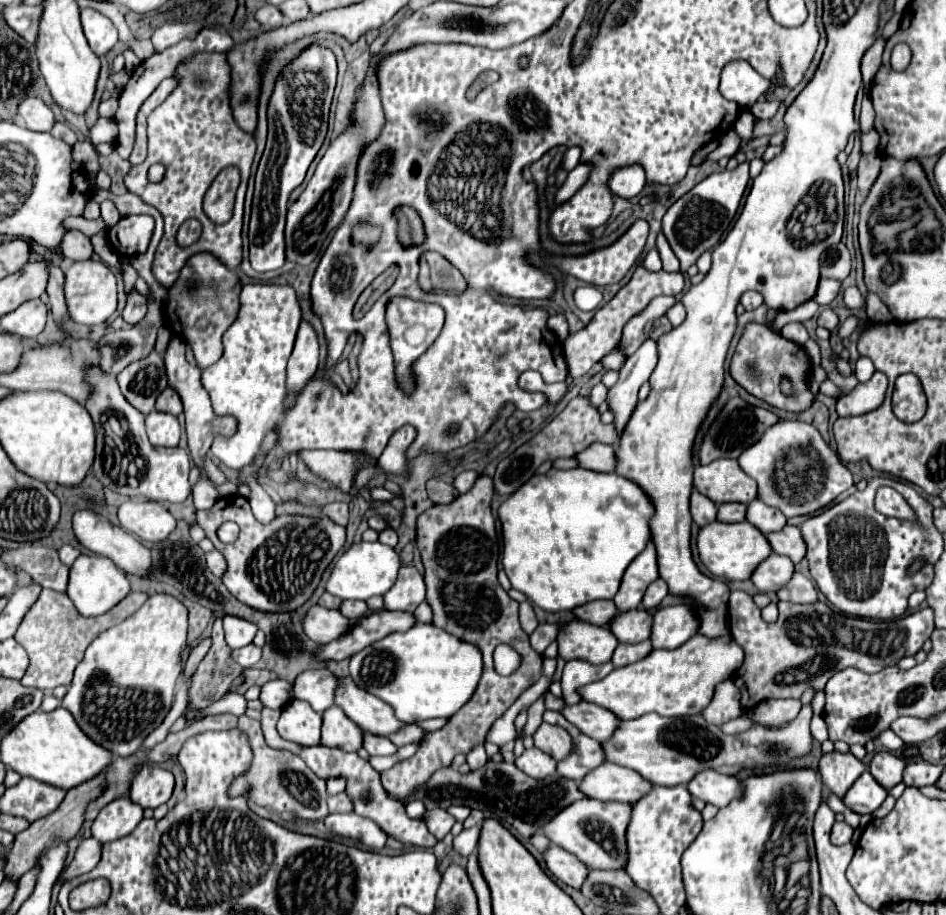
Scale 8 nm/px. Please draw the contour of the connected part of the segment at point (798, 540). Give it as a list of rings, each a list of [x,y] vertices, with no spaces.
[[[786,525],[784,529],[780,529],[776,533],[768,533],[766,539],[768,539],[774,553],[790,557],[792,563],[802,561],[804,555],[806,555],[806,543],[804,543],[802,533],[800,533],[798,527]]]

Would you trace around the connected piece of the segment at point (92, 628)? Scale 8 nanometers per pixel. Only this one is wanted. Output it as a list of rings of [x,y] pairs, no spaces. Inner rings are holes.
[[[42,589],[40,599],[28,611],[28,615],[24,617],[22,625],[18,627],[18,631],[14,635],[14,639],[26,649],[26,653],[30,657],[28,671],[20,679],[22,685],[38,687],[44,693],[50,693],[58,685],[70,685],[74,669],[82,661],[86,647],[102,631],[106,631],[112,625],[130,617],[134,613],[134,609],[138,609],[146,599],[148,599],[146,593],[134,593],[132,591],[118,605],[114,605],[114,609],[110,609],[110,613],[104,613],[102,617],[82,617],[74,609],[74,605],[72,605],[72,601],[66,593],[58,593],[58,591],[52,591],[52,589]]]

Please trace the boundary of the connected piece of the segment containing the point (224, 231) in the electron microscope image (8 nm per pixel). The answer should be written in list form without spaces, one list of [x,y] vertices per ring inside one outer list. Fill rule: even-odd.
[[[196,53],[190,61],[182,61],[174,71],[178,85],[168,95],[168,99],[148,117],[148,157],[144,163],[134,165],[126,177],[124,185],[128,191],[144,191],[148,205],[156,207],[164,219],[164,237],[156,249],[154,257],[154,277],[160,285],[170,289],[186,265],[188,257],[194,253],[208,251],[218,257],[228,269],[236,269],[242,263],[242,215],[244,215],[244,193],[250,179],[250,165],[256,153],[256,141],[252,133],[240,129],[230,113],[230,65],[224,53]],[[154,163],[166,165],[164,181],[150,183],[148,167]],[[236,165],[240,169],[242,181],[234,201],[234,215],[228,223],[216,225],[202,211],[202,197],[214,177],[224,169]],[[184,219],[198,219],[202,223],[202,237],[194,245],[182,249],[176,245],[176,231]]]

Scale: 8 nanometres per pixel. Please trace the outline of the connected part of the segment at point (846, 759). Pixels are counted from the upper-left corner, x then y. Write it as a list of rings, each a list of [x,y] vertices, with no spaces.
[[[832,751],[820,757],[818,771],[822,775],[824,785],[838,797],[842,797],[850,789],[850,785],[866,771],[866,765],[858,761],[852,753]]]

